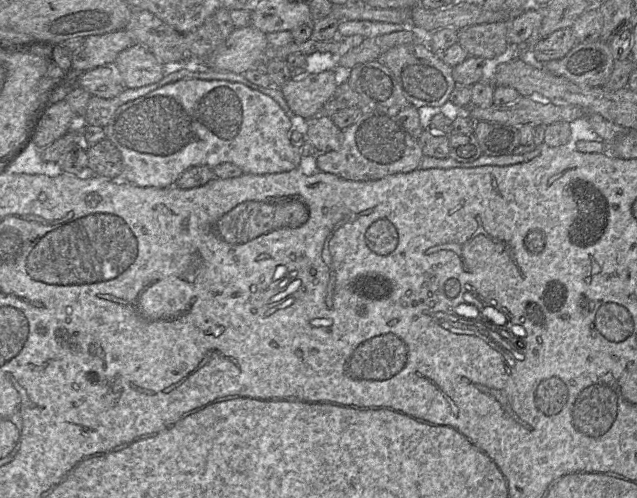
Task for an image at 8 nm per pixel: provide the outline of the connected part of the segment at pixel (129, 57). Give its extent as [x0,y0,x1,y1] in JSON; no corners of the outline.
[112,43,166,89]

